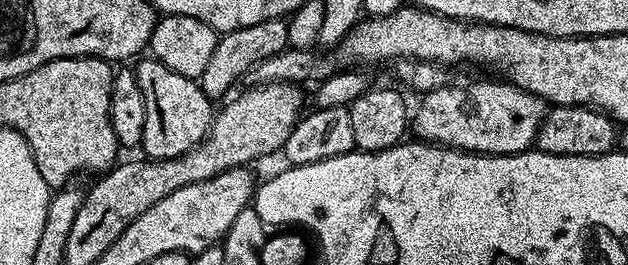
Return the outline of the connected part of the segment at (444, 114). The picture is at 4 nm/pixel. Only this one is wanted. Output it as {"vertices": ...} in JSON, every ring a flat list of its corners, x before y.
{"vertices":[[496,78,480,80,477,84,455,84,449,82,442,88,423,93,420,105,415,105,410,128,417,132,421,141,454,148,461,152,474,152,486,156,513,156,516,152,529,151,536,143,536,135,548,113,549,105,542,98,522,90,517,84,501,82]]}

